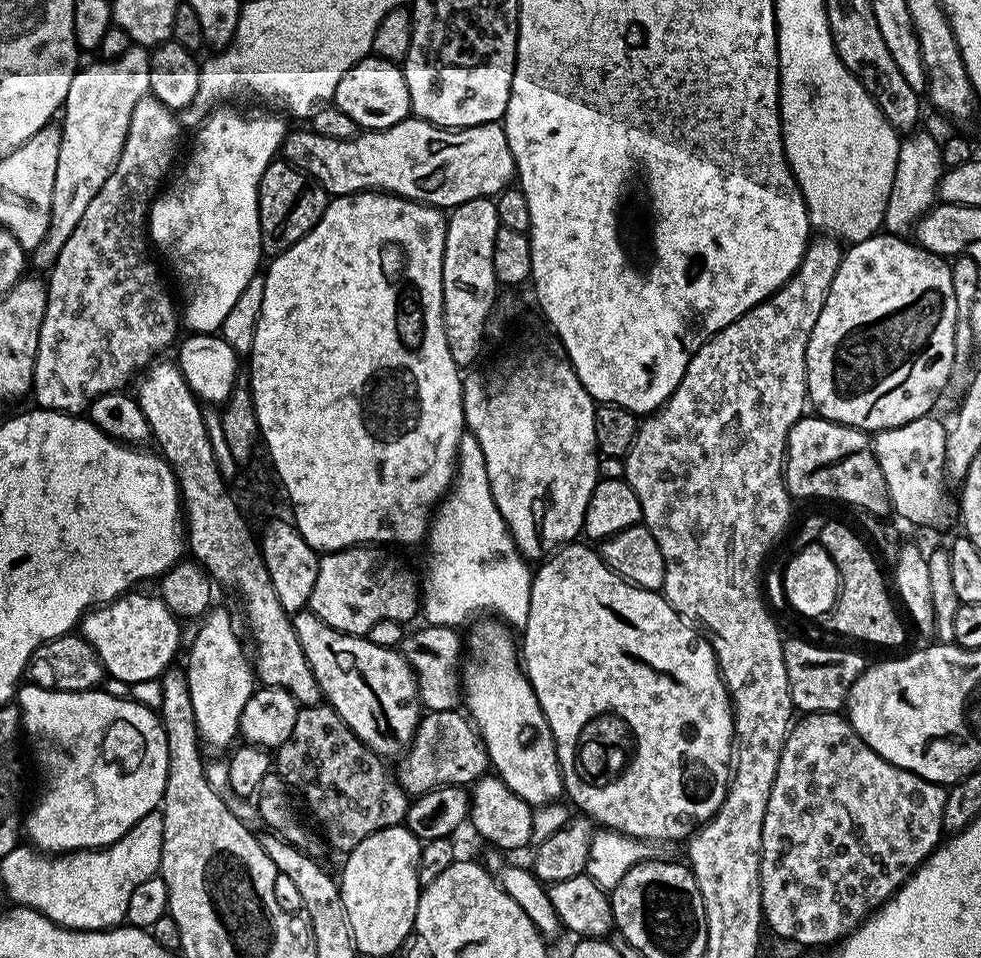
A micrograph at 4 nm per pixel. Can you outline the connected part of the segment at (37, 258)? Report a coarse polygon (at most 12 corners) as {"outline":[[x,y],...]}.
{"outline":[[147,47],[81,67],[62,109],[46,238],[51,270],[149,95]]}

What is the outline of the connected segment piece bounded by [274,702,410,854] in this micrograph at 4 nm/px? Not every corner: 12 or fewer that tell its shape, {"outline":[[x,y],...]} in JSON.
{"outline":[[321,702],[274,772],[347,854],[399,828],[410,797]]}

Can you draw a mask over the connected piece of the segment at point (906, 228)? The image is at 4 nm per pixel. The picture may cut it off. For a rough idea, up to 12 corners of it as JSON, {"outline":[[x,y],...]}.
{"outline":[[931,131],[901,139],[884,228],[911,233],[946,171]]}

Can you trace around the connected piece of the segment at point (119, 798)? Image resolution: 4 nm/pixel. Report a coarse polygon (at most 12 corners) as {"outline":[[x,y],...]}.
{"outline":[[28,682],[44,771],[22,828],[45,854],[104,848],[161,807],[159,715]]}

